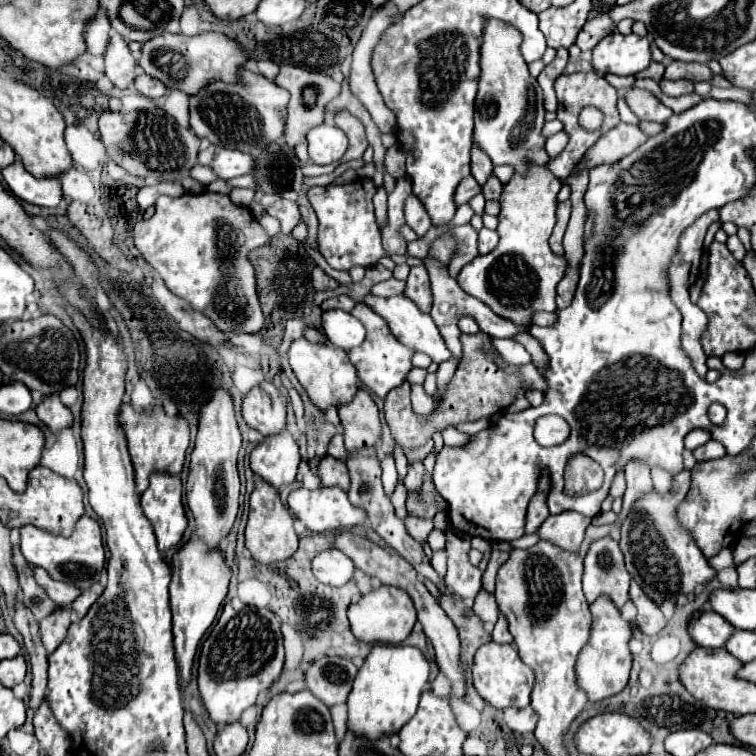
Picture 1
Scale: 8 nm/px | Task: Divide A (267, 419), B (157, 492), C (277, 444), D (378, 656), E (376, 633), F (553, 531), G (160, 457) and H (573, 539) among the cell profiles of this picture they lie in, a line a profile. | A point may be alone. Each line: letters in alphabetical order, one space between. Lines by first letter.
A
B
C
D
E
F H
G

